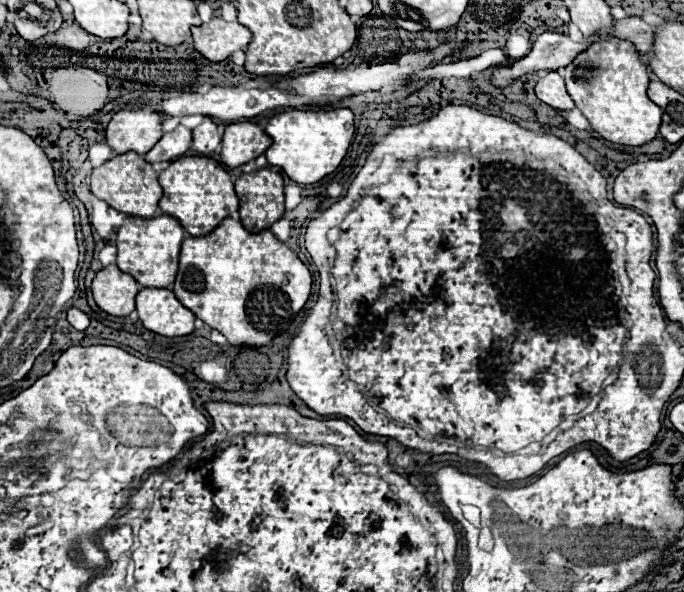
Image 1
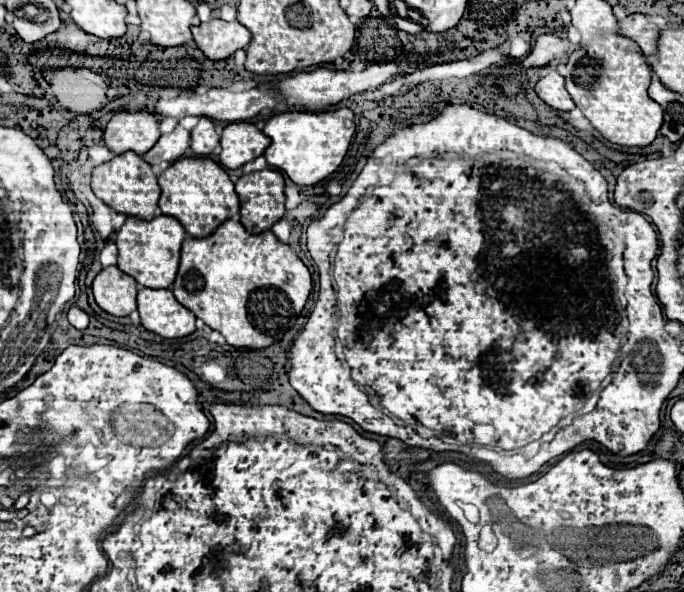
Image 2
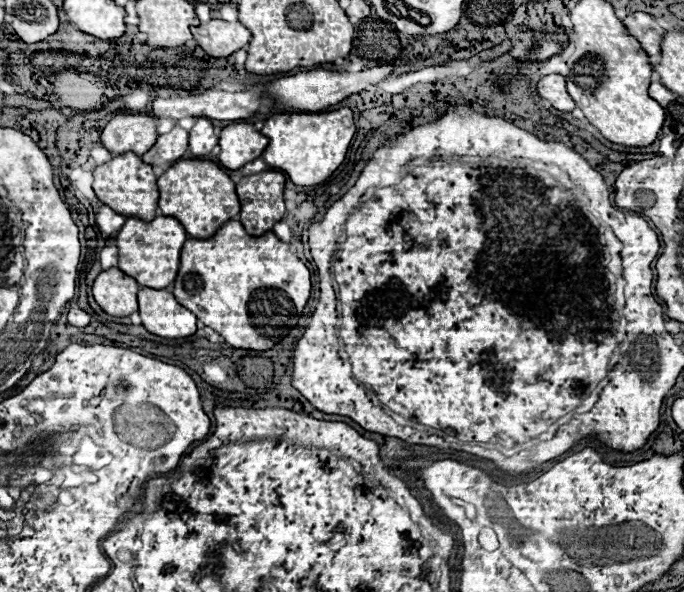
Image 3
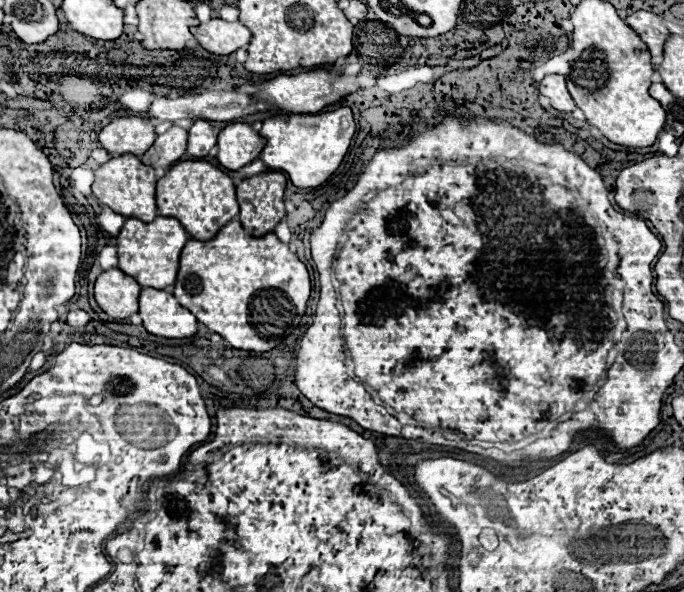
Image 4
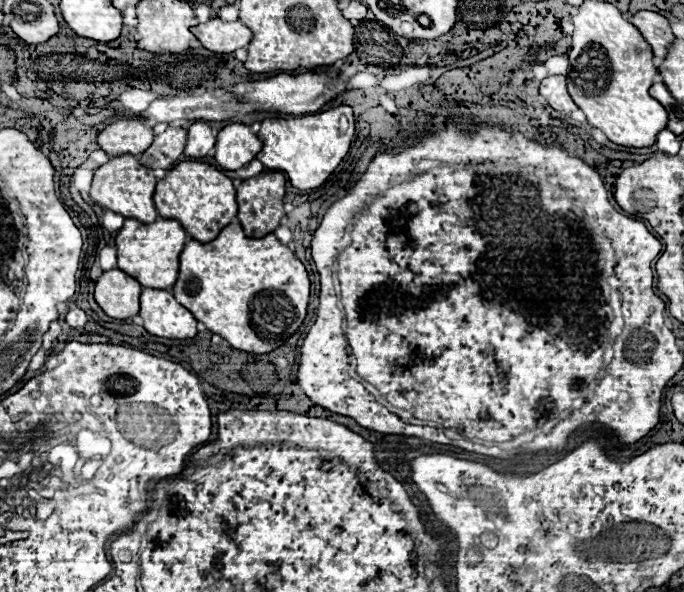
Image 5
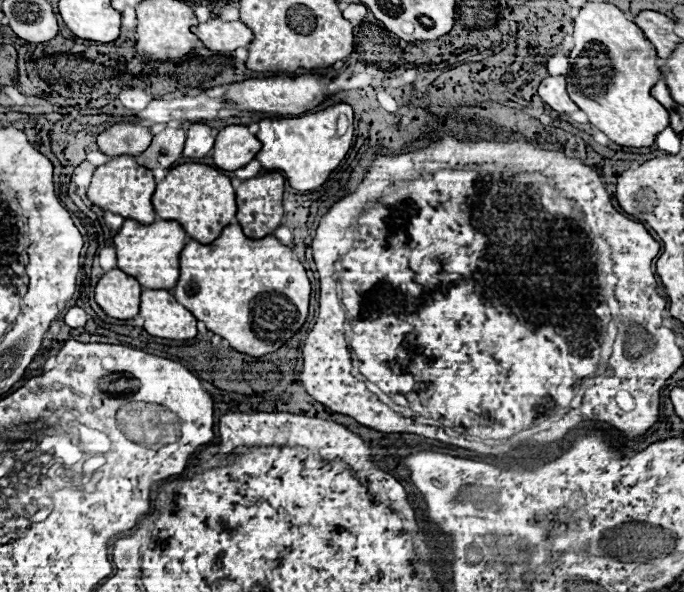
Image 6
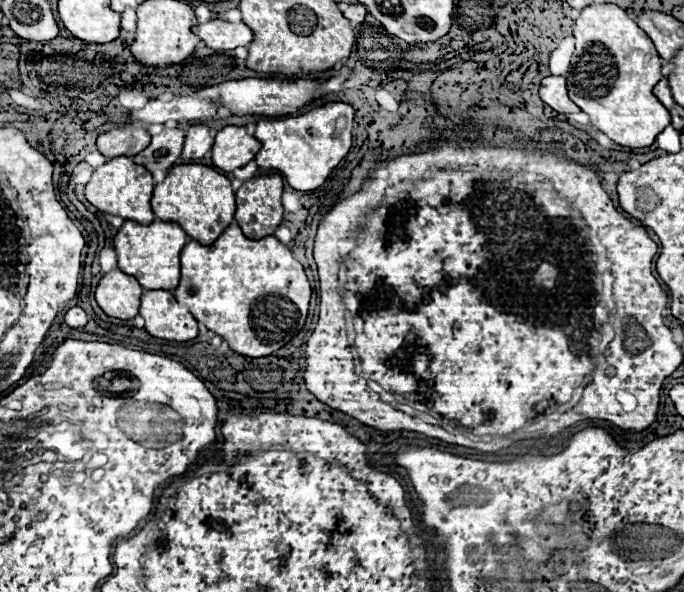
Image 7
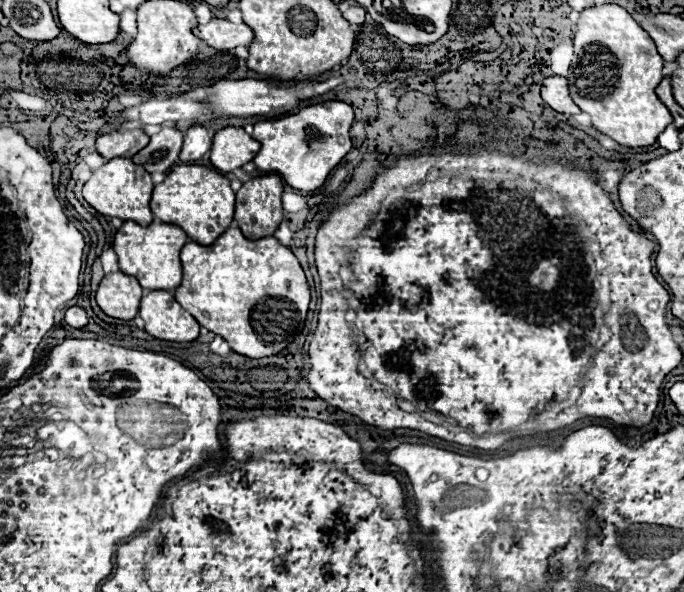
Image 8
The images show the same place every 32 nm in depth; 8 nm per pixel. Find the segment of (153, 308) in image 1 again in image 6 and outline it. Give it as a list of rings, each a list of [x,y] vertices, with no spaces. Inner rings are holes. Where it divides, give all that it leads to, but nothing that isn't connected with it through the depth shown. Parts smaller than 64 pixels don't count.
[[[144,290],[140,316],[144,318],[144,330],[158,338],[190,340],[198,332],[196,318],[168,290]]]

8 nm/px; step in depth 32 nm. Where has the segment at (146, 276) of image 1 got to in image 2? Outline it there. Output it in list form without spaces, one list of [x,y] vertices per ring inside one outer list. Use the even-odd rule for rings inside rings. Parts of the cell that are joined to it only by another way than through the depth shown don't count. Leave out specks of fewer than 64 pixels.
[[[130,216],[116,234],[118,268],[146,288],[168,288],[176,278],[180,264],[180,246],[184,240],[186,230],[172,216],[156,216],[154,220],[140,220]]]

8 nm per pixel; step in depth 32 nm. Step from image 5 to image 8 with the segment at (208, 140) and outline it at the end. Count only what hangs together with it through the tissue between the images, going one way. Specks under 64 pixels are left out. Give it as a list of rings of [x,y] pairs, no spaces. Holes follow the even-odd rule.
[[[190,126],[184,134],[184,146],[180,150],[180,162],[188,164],[200,160],[212,146],[212,138],[204,126]]]

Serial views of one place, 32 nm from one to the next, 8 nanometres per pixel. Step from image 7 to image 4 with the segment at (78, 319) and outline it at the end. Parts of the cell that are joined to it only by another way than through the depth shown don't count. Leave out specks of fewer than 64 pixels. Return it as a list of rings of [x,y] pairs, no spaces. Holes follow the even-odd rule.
[[[70,308],[66,322],[70,326],[74,326],[74,328],[82,328],[82,326],[86,326],[90,322],[90,316],[84,310],[80,310],[80,308]]]

